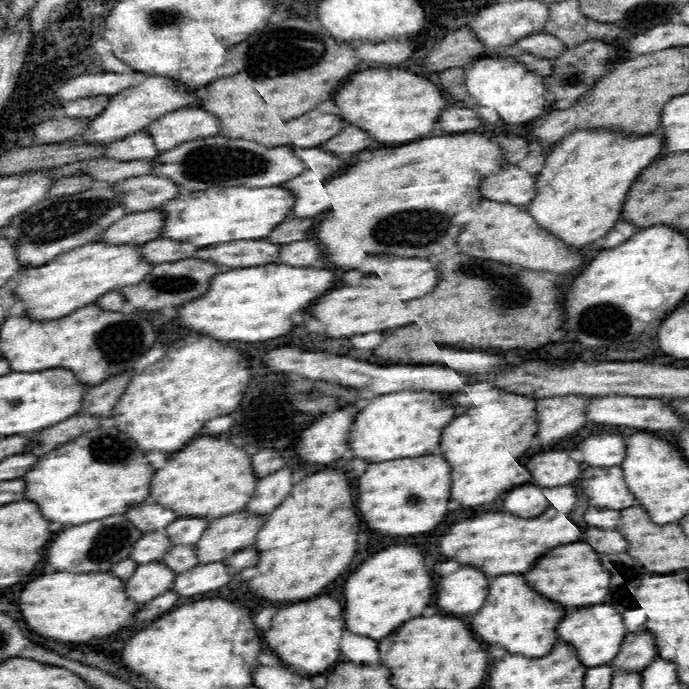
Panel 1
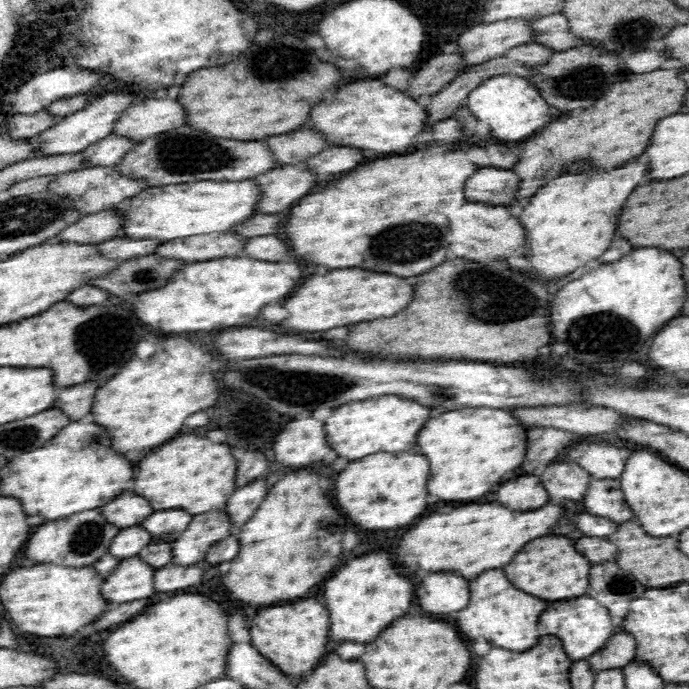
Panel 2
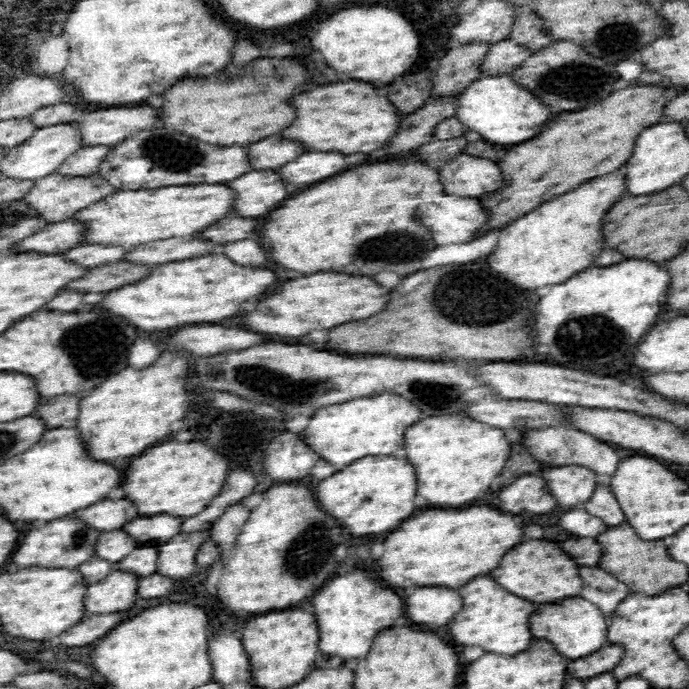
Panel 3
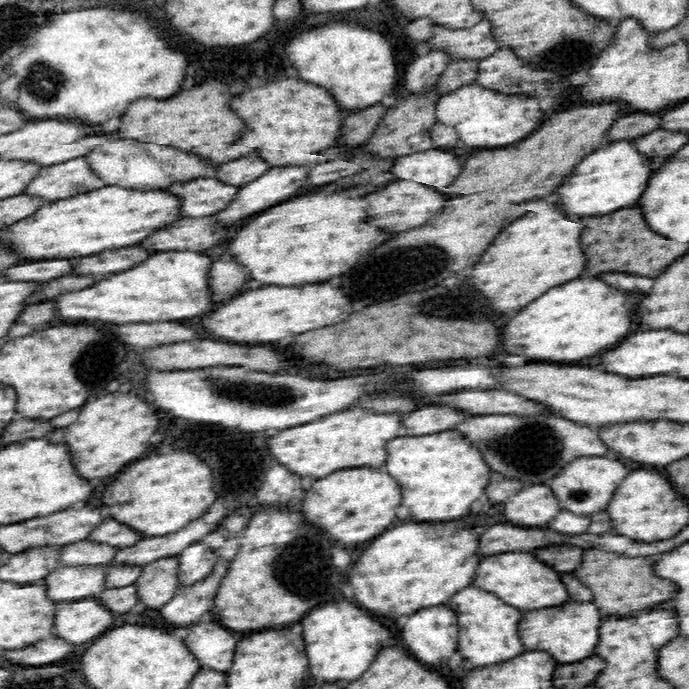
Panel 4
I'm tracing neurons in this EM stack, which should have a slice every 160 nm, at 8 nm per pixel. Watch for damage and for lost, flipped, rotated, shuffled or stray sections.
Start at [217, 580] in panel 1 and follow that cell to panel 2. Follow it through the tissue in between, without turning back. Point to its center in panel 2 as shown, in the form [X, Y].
[171, 578]

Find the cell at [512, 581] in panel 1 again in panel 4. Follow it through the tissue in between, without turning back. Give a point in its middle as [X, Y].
[488, 635]

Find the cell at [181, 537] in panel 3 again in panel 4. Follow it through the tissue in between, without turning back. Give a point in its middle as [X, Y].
[157, 585]

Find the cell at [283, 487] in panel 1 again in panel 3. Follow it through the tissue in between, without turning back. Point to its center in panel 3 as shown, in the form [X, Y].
[225, 531]

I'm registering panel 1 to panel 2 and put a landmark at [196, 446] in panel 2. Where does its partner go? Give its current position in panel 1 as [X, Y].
[204, 456]

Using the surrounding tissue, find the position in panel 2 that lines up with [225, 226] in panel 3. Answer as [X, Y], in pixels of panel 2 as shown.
[225, 226]

